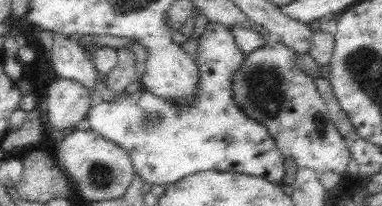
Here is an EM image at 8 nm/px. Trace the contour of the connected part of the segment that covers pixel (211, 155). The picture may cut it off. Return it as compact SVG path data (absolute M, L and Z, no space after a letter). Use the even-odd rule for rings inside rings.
M208 23L201 35L197 55L194 56L200 71L198 96L192 106L187 108L185 104L173 104L142 89L132 96L121 96L117 102L94 102L87 112L90 129L121 146L129 154L135 172L148 184L172 184L188 174L204 170L230 170L280 184L284 176L283 154L270 137L268 129L248 117L233 100L230 78L238 70L241 62L244 62L245 52L236 45L233 35L224 25Z

